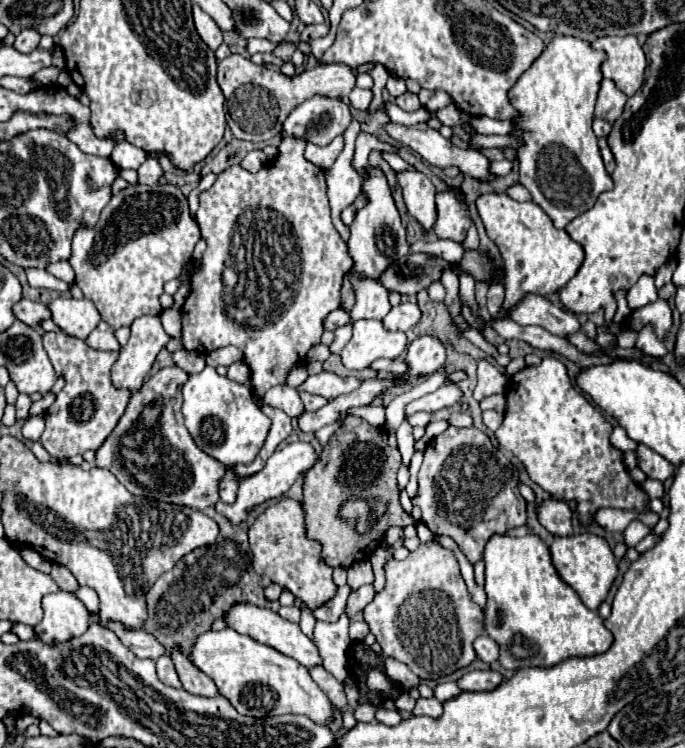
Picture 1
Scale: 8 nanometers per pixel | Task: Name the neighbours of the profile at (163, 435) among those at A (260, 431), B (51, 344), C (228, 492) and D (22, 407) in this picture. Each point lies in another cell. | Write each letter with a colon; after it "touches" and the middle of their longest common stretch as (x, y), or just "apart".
A: touches (189, 432)
B: touches (116, 423)
C: touches (218, 483)
D: apart

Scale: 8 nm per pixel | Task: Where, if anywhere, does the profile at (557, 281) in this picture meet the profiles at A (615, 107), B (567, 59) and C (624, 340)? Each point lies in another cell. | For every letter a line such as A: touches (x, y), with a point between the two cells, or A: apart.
A: apart
B: touches (547, 214)
C: apart

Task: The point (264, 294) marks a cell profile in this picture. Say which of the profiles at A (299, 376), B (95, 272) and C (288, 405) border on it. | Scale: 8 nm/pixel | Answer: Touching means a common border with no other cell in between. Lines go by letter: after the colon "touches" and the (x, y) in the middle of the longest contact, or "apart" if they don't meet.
A: touches (292, 368)
B: touches (198, 226)
C: touches (272, 387)

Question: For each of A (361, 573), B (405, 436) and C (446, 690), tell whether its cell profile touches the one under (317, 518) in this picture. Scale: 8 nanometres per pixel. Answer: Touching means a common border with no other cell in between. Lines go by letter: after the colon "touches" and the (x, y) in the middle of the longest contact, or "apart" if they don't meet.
A: touches (357, 562)
B: touches (400, 454)
C: apart

